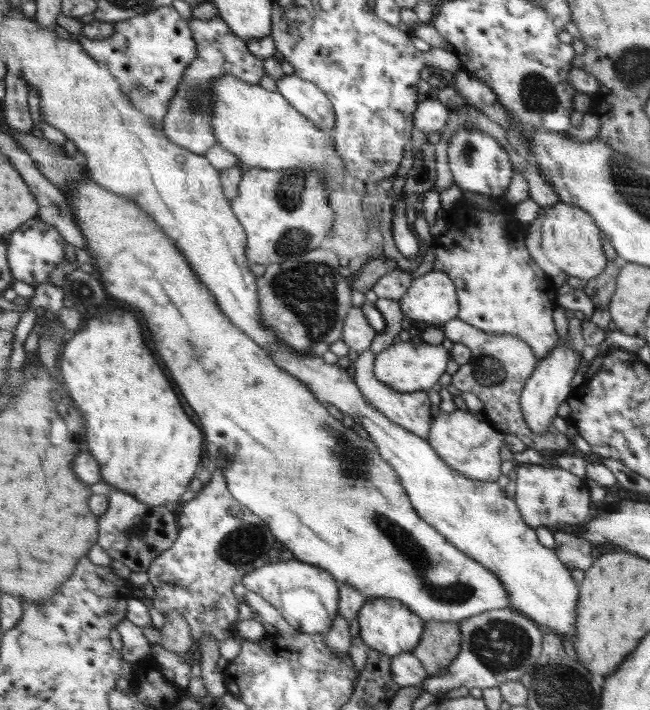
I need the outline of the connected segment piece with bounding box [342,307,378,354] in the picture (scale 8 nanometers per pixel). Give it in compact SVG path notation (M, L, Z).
M360 307L350 309L349 317L345 320L345 333L343 334L343 341L348 345L349 350L354 350L360 354L370 347L374 336L378 334L374 330L366 318Z

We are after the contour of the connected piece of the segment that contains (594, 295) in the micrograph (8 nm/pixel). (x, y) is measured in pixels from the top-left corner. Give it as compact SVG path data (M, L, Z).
M616 258L609 263L610 270L606 270L606 274L600 274L593 280L588 280L584 290L595 308L608 309L617 288L617 276L623 267L623 260Z

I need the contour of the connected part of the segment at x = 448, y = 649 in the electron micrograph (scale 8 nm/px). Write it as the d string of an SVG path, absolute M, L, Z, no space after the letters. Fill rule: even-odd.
M431 621L425 624L421 643L411 652L430 676L438 675L461 653L460 622Z

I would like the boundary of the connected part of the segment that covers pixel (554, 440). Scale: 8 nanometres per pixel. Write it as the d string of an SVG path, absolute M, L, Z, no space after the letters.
M453 318L448 322L439 323L445 338L453 343L460 343L471 350L471 356L466 364L460 366L456 374L452 376L452 383L461 393L472 392L483 402L486 420L501 430L503 433L514 434L526 445L526 448L534 450L563 450L568 449L568 436L563 435L552 426L546 434L534 434L526 418L522 418L518 400L520 392L523 392L525 384L537 368L538 358L536 353L524 339L513 334L494 334L480 330L460 318Z

